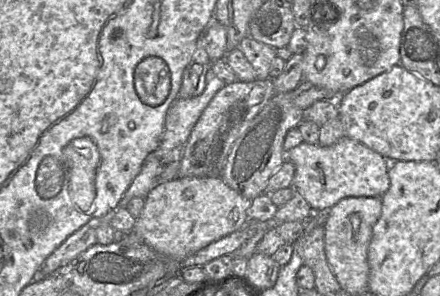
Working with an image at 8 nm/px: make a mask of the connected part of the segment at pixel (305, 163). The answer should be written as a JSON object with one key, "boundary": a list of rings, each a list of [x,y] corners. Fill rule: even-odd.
{"boundary":[[[347,136],[331,146],[302,142],[285,154],[295,166],[291,187],[307,201],[314,213],[326,213],[347,197],[382,197],[390,187],[390,161]]]}

